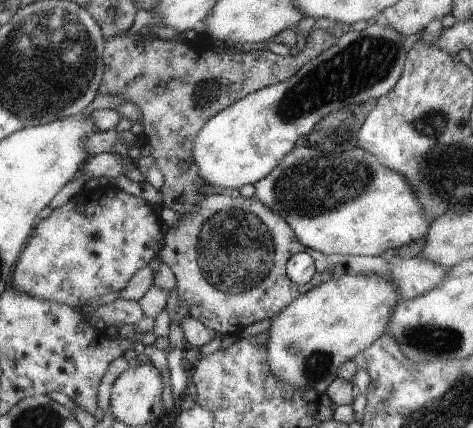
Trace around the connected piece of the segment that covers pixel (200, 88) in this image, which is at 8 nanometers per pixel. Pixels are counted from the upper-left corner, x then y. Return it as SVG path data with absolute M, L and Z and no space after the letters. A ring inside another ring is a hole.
M314 28L305 37L302 50L286 55L276 55L266 49L248 52L229 50L219 55L210 50L196 50L186 41L176 42L172 34L149 31L134 34L127 29L106 38L102 55L105 75L102 76L100 92L122 96L140 110L140 136L147 138L146 145L163 175L163 184L159 188L162 194L160 207L168 207L182 216L207 197L204 194L206 182L198 176L193 162L193 146L200 129L214 115L251 92L286 80L336 41L337 34L333 31ZM178 162L184 162L188 168L180 170Z

